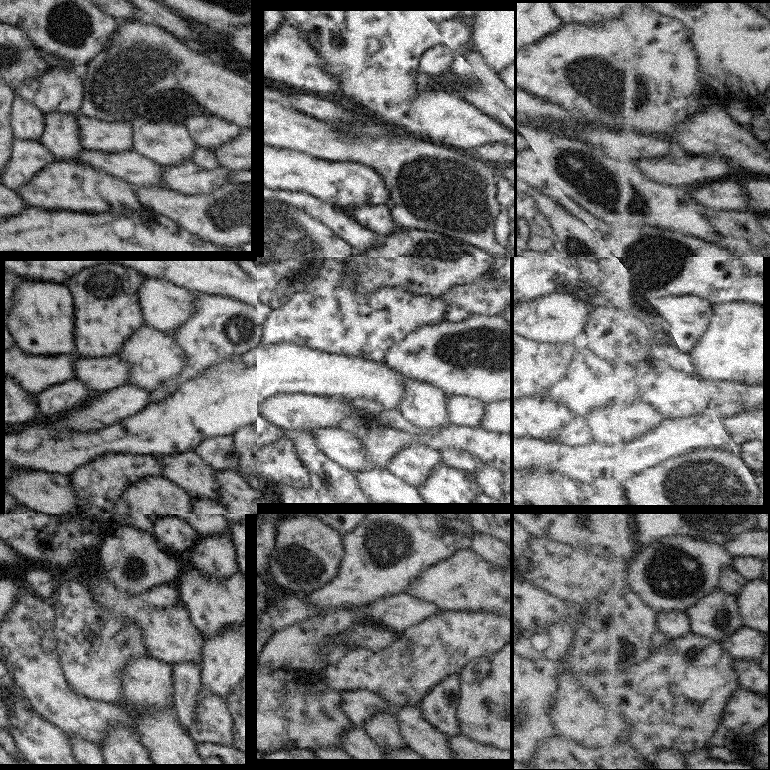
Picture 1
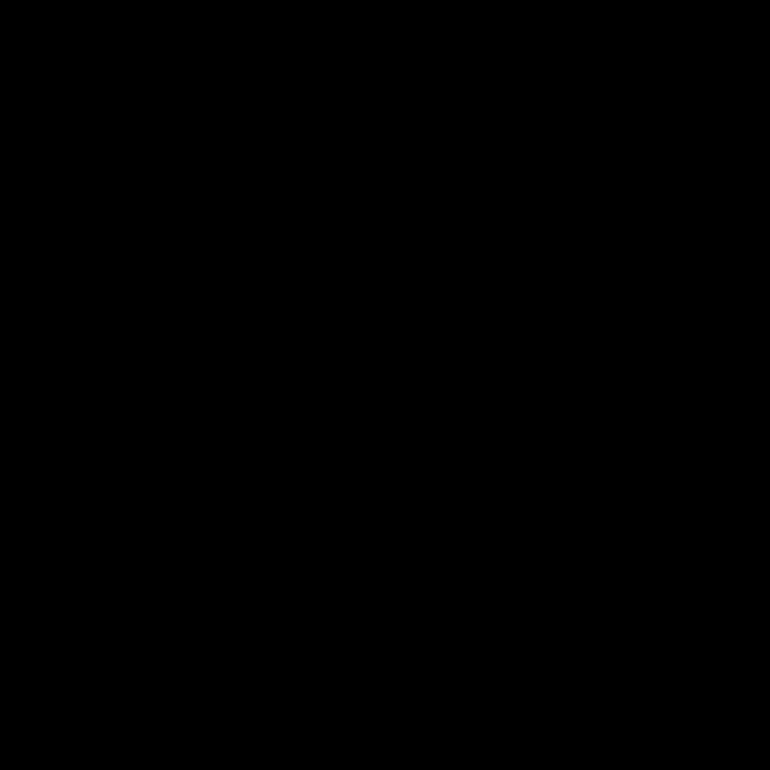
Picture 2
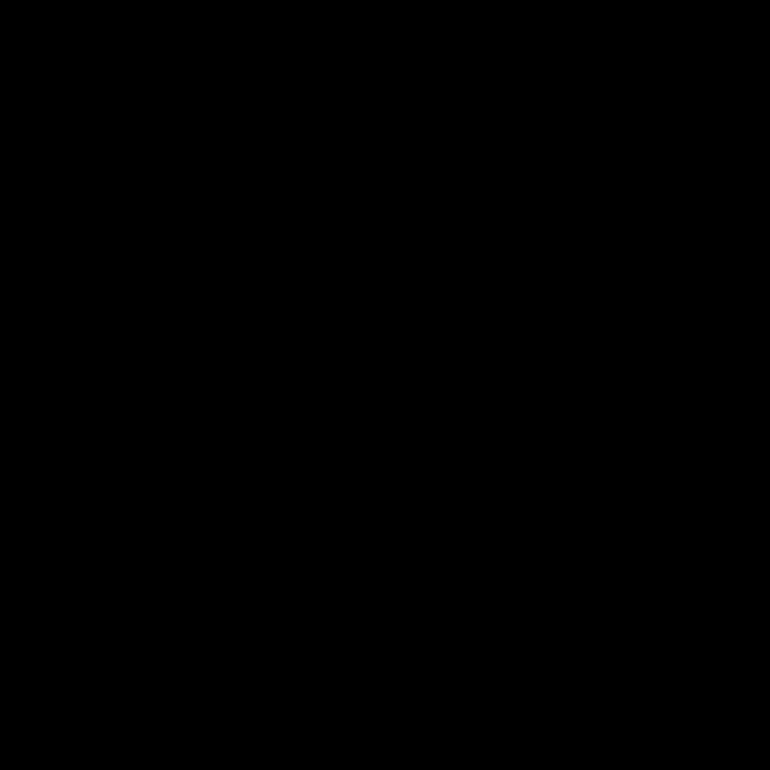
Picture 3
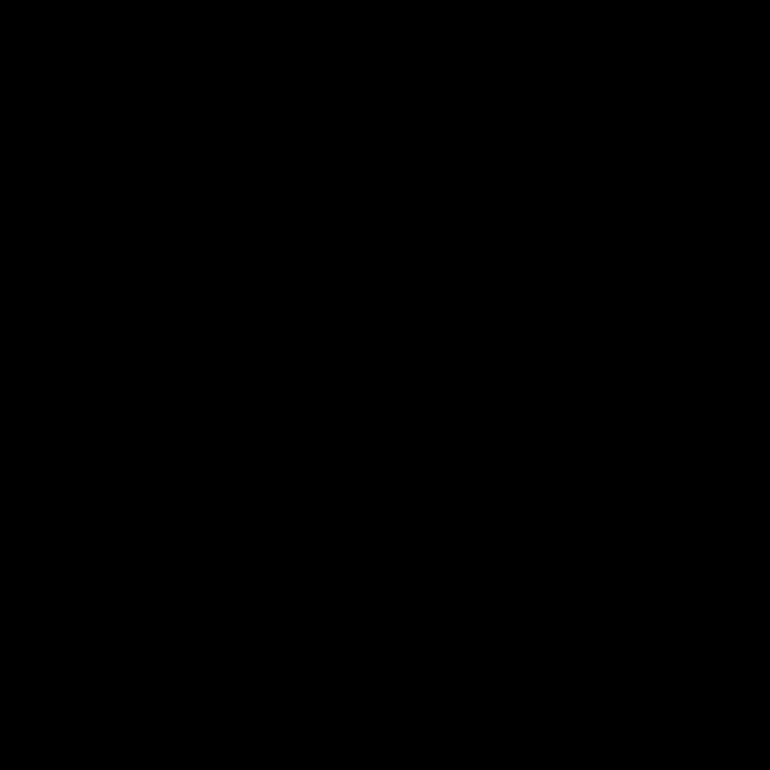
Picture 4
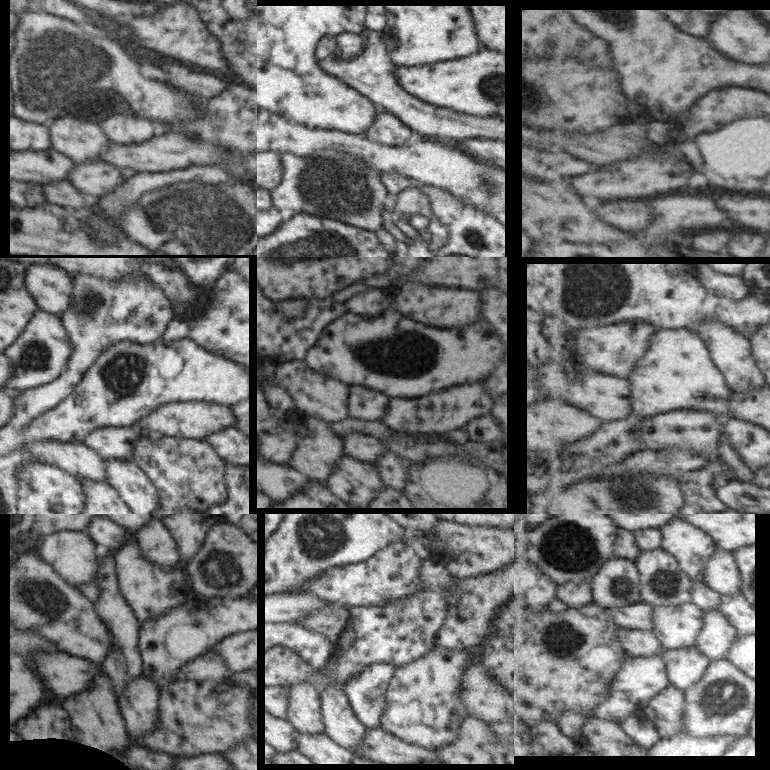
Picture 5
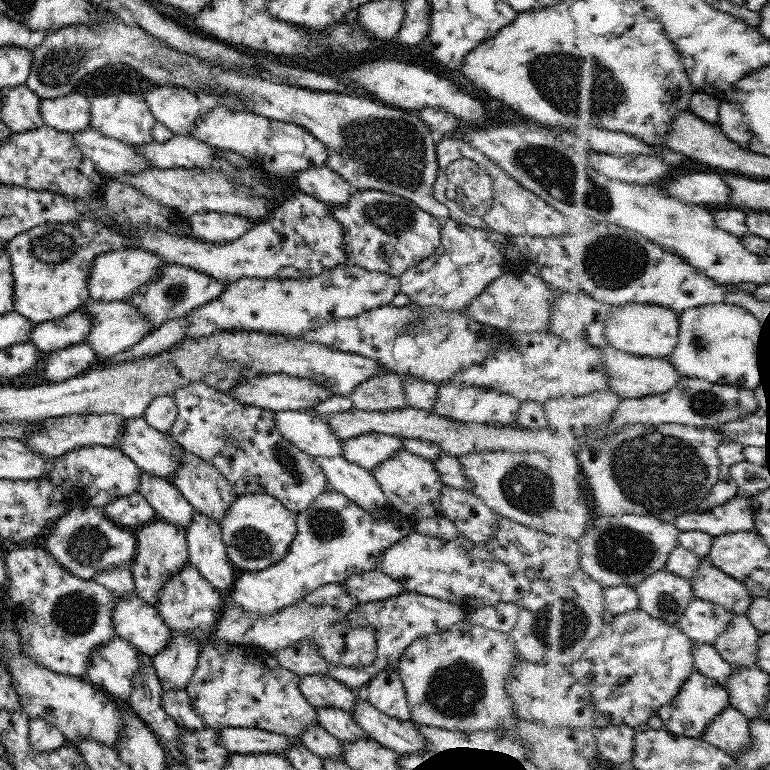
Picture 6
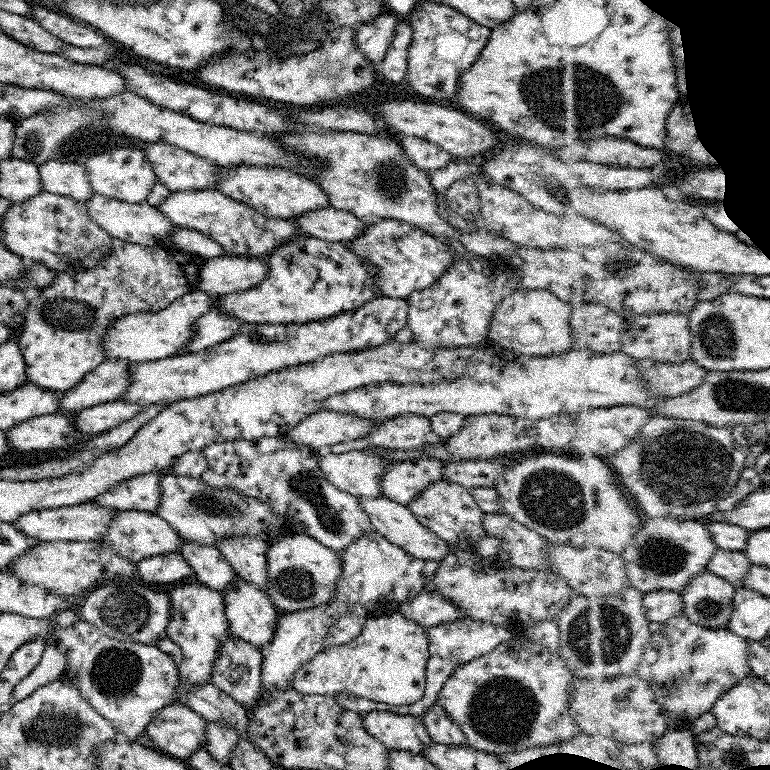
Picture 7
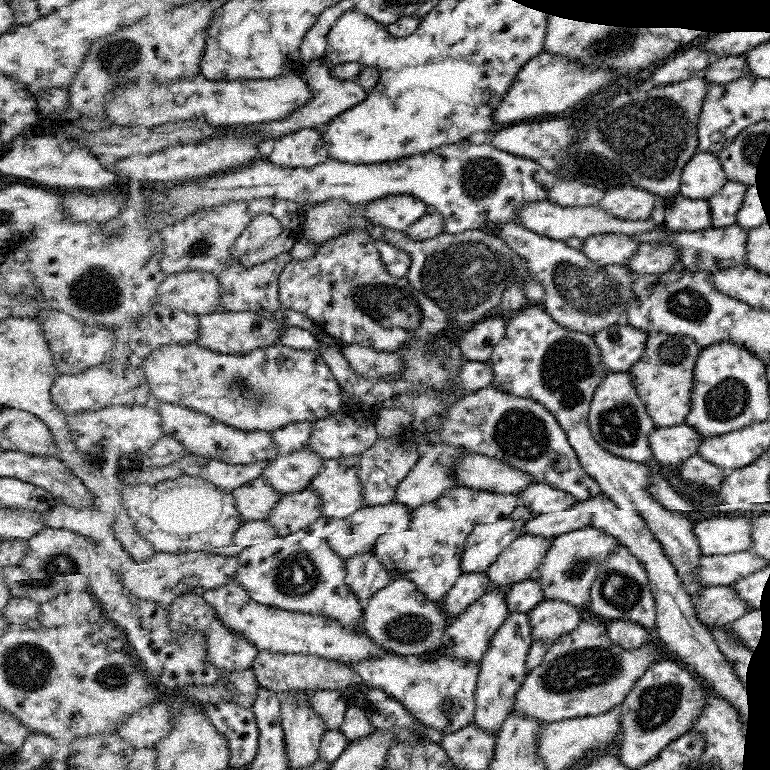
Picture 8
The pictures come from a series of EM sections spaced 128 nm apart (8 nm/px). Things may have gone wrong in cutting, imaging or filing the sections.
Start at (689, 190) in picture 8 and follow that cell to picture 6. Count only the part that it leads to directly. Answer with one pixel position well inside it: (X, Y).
(2, 68)

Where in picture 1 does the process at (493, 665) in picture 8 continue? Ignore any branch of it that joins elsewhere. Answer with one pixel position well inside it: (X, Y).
(186, 675)

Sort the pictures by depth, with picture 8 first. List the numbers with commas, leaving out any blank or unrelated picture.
8, 5, 1, 6, 7

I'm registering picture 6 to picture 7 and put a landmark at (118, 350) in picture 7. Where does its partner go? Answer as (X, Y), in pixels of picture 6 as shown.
(111, 291)

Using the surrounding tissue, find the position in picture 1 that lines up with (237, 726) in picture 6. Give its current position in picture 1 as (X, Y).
(294, 748)

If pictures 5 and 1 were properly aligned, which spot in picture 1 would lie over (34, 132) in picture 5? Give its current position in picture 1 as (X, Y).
(109, 128)

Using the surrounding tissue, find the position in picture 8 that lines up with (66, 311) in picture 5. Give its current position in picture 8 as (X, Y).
(590, 378)

